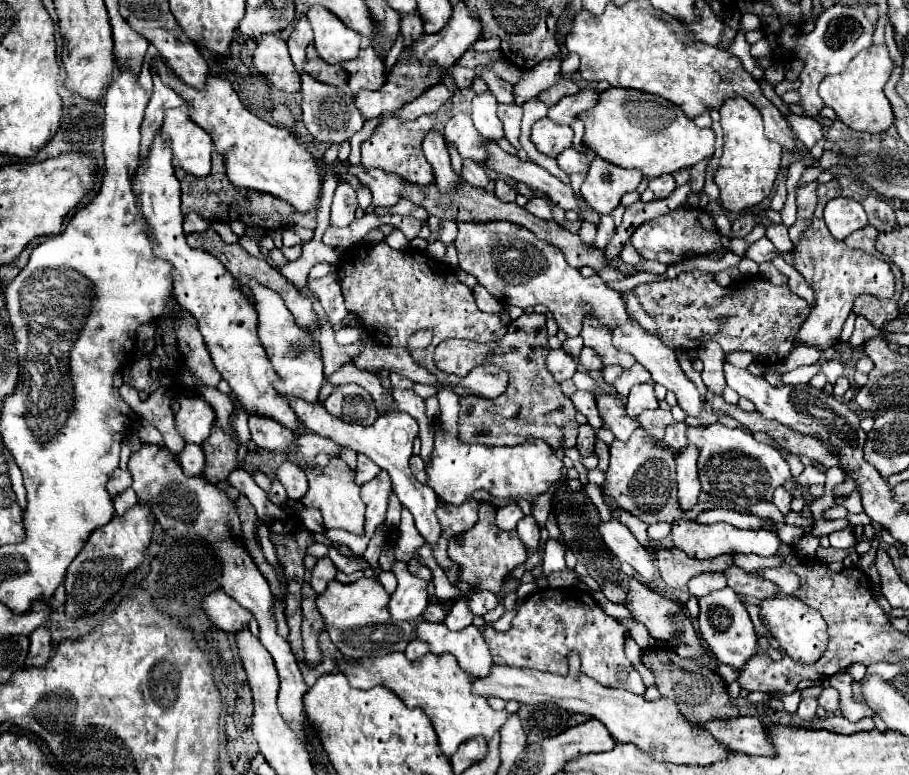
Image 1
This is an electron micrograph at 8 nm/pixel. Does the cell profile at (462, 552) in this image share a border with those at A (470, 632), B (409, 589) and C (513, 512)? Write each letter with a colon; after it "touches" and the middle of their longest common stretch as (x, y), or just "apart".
A: apart
B: apart
C: touches (498, 526)

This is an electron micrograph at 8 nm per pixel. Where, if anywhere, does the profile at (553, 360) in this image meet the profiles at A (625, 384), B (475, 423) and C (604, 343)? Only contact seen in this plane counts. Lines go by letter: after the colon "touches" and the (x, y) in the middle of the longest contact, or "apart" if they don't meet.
A: apart
B: touches (549, 370)
C: apart

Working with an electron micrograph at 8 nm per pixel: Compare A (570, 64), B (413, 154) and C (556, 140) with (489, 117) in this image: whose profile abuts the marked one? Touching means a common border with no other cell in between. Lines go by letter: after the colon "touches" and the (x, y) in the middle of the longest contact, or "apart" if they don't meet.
A: apart
B: apart
C: apart

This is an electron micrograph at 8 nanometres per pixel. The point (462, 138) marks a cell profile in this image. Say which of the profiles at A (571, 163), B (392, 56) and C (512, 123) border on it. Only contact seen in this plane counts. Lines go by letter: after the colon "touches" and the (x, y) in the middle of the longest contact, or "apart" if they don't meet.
A: apart
B: apart
C: apart

